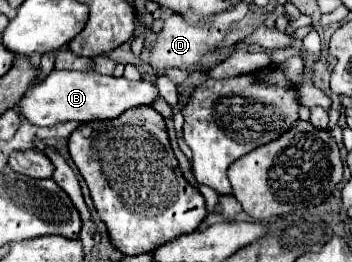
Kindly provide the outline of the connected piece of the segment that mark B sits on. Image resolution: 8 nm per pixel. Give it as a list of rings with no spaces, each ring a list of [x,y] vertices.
[[[52,70],[44,80],[32,84],[22,100],[18,102],[20,114],[34,126],[54,126],[60,122],[92,122],[92,120],[108,120],[116,118],[128,108],[136,108],[140,104],[152,106],[158,96],[158,88],[148,80],[130,82],[126,78],[100,76],[96,72],[76,72],[76,70]]]

